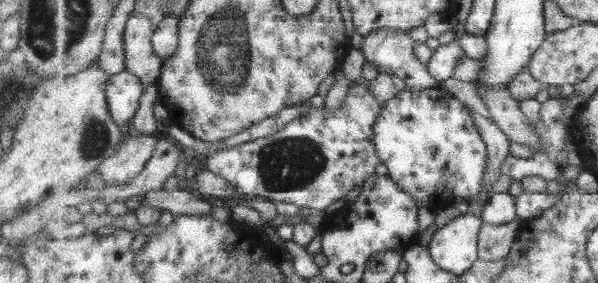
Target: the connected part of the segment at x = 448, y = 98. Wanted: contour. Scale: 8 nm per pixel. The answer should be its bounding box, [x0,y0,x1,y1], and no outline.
[373,87,489,212]

